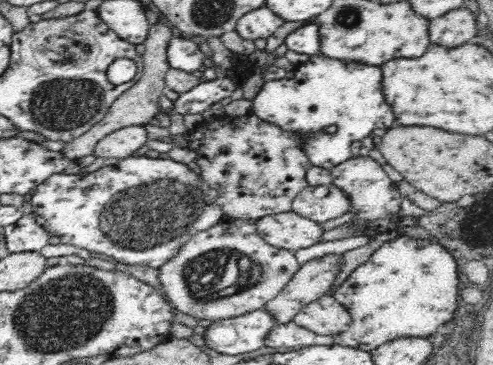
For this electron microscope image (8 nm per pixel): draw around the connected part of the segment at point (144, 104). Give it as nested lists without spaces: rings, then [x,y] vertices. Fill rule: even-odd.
[[[158,22],[155,26],[150,26],[150,33],[148,33],[148,39],[144,43],[146,51],[143,53],[143,65],[142,65],[142,77],[131,86],[130,89],[124,91],[115,100],[110,107],[110,111],[106,113],[106,117],[102,121],[96,123],[90,128],[90,131],[86,131],[84,135],[76,137],[72,141],[65,143],[62,149],[59,151],[64,159],[75,161],[86,157],[93,153],[96,144],[113,131],[118,131],[123,127],[130,126],[144,126],[149,123],[156,113],[158,113],[160,106],[158,106],[158,98],[167,90],[165,85],[166,72],[171,68],[168,63],[167,50],[175,37],[170,30],[164,24]]]

